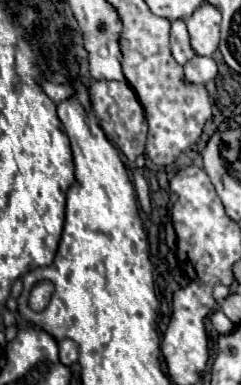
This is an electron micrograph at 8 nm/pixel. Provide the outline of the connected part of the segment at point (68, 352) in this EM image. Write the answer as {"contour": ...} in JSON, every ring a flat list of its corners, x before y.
{"contour":[[70,338,60,340,60,360,66,366,70,366,70,364,74,364,78,360,78,344,74,340,70,340]]}

